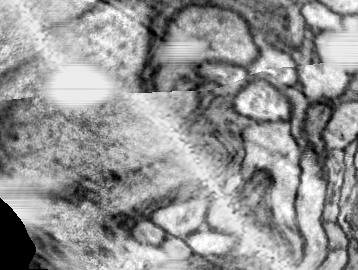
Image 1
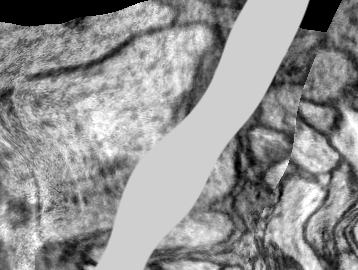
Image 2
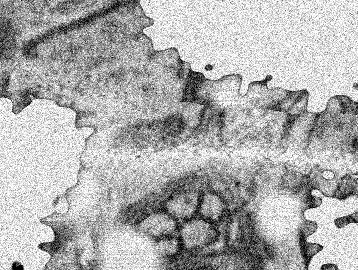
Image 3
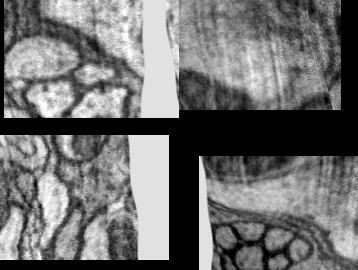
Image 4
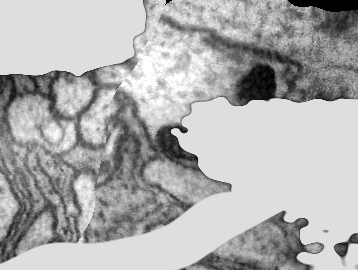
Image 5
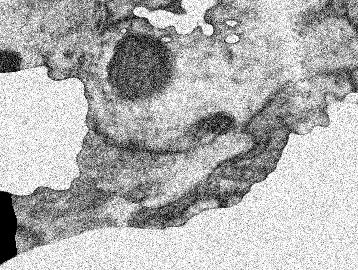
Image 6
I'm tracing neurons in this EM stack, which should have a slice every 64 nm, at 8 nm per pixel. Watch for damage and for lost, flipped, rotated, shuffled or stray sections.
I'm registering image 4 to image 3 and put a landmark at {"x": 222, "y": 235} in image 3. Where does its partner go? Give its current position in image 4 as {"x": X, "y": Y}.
{"x": 231, "y": 265}

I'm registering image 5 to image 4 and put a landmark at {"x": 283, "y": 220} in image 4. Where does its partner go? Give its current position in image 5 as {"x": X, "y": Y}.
{"x": 242, "y": 264}

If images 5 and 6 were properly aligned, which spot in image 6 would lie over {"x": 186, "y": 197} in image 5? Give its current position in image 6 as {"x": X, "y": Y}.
{"x": 199, "y": 175}

